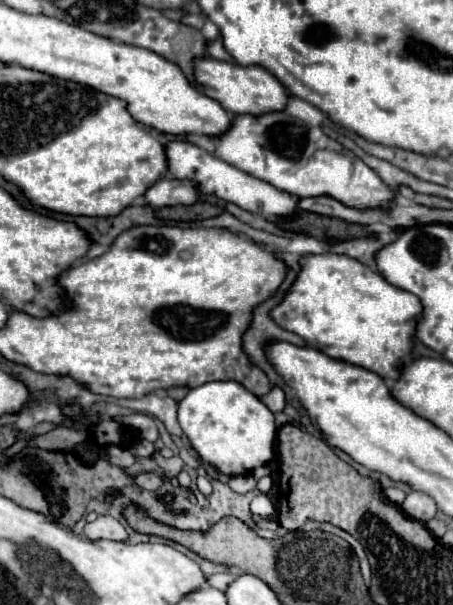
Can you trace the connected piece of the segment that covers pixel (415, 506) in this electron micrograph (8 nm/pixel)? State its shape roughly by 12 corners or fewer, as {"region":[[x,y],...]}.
{"region":[[412,491],[400,505],[402,513],[420,523],[436,515],[434,499]]}

